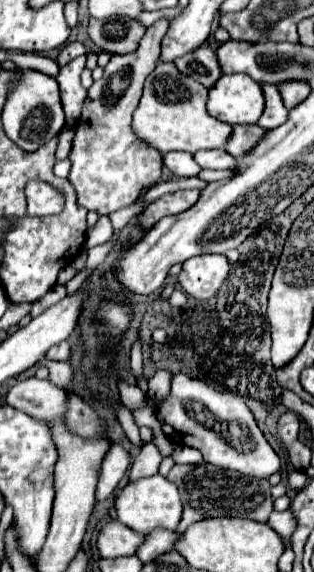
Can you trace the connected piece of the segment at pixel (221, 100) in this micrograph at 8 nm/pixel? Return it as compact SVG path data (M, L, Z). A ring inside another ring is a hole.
M222 75L208 91L206 109L222 123L238 125L242 121L258 121L264 109L260 85L244 75Z

